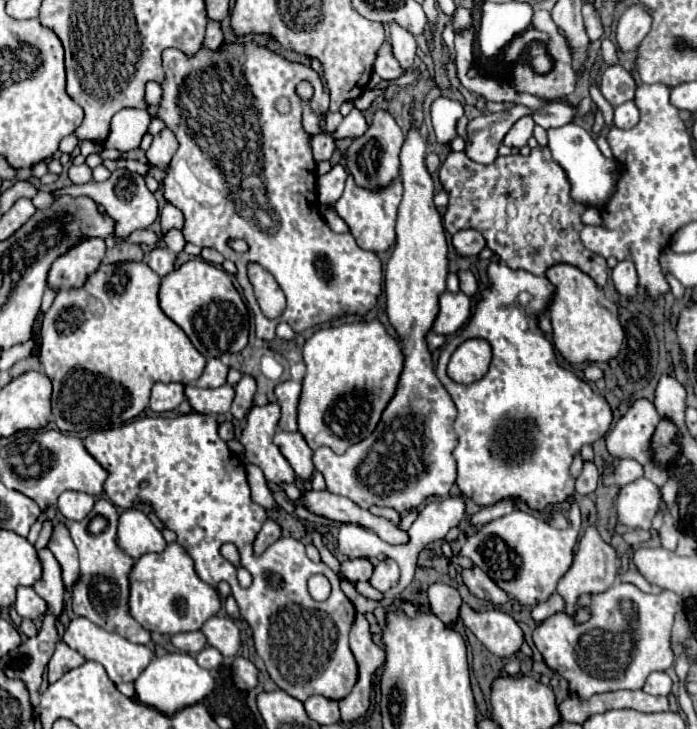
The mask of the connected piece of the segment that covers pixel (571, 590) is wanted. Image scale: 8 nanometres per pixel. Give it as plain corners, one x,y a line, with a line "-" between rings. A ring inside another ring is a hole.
592,523
586,533
582,535
580,543
578,543
578,553
574,557
572,567
568,569
568,573
560,579
558,583
558,593
564,597
566,601
566,613
576,613
576,621
586,621
588,613
586,611
576,611
576,601
582,593
600,593
606,591
618,577
618,553
616,549
606,543
596,527
596,523

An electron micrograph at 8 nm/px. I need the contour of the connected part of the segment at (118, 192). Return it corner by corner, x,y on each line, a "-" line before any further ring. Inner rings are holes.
118,169
110,175
110,179
102,181
102,183
86,183
86,185
68,185
68,187
62,187
62,189
56,189
54,195
70,195
70,197
90,197
94,201
98,201
106,211
108,215
114,219
114,239
118,243
124,243
128,241
128,237
138,231
138,229
148,229
156,217
158,217
158,203
156,203
156,197
148,191
146,183
144,183
144,177
138,175
138,173
130,173
126,169

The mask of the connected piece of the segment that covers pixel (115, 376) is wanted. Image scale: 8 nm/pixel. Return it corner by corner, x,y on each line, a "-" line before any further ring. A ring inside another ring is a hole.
142,263
102,265
84,287
60,291
52,307
42,317
40,363
44,375
54,385
52,415
60,431
102,431
120,427
134,419
148,405
150,389
156,381
192,385
204,371
206,359
196,351
186,333
168,319
158,305
160,277

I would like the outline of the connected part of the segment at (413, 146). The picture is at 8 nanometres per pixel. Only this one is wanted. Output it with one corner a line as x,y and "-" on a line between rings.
412,127
412,131
406,135
402,153
400,153
400,179
404,183
404,197
398,209
398,221
396,221
396,245
392,251
392,257
388,261
386,279
384,279
384,291
386,291
386,313
390,319
390,325
396,329
402,353
404,353
404,369
400,373
400,381
396,387
396,393
392,401
386,405
382,419
378,427
372,431
370,437
364,441
352,445
346,449
346,453
338,455
328,447
320,447
314,451
314,467
320,471
326,479
326,489
330,493
344,495
352,499
362,509
370,509
372,505
378,507
392,507
398,513
416,511
424,499
428,497
446,497
450,493
450,487
456,481
456,461
452,459
452,451
456,447
456,435
452,431
452,423
456,417
456,405
452,405
452,397
448,397
448,391
440,385
434,365
432,365
432,353
426,343
426,333
430,331
436,315
438,315
438,297
446,291
446,275
448,275
448,245
444,237
442,219
432,203
434,195
434,183
432,177
426,171
424,157
428,151
428,141
422,139
420,131

